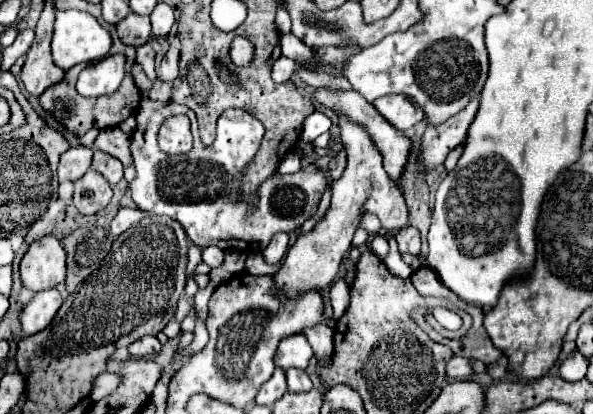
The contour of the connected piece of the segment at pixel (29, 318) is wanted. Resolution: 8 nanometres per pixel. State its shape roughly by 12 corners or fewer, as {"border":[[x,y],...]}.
{"border":[[56,289],[36,293],[22,309],[22,333],[48,327],[62,305]]}

